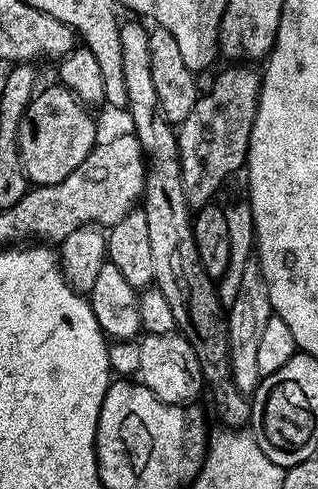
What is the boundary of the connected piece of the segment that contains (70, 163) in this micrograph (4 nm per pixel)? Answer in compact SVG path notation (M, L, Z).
M53 83L49 89L41 88L33 96L32 102L26 107L22 115L22 123L18 127L18 151L22 155L22 167L26 171L29 182L33 186L53 185L62 183L70 171L74 171L90 155L90 151L98 144L96 125L92 122L89 110L69 89L59 83Z

